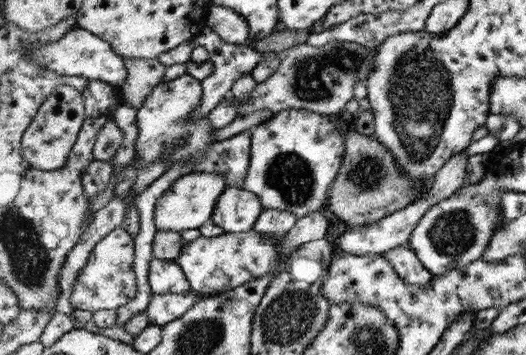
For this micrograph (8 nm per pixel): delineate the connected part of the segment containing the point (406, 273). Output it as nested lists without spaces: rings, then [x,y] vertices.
[[[408,243],[382,253],[382,256],[393,265],[405,282],[420,288],[427,288],[431,285],[434,274],[423,265]]]

